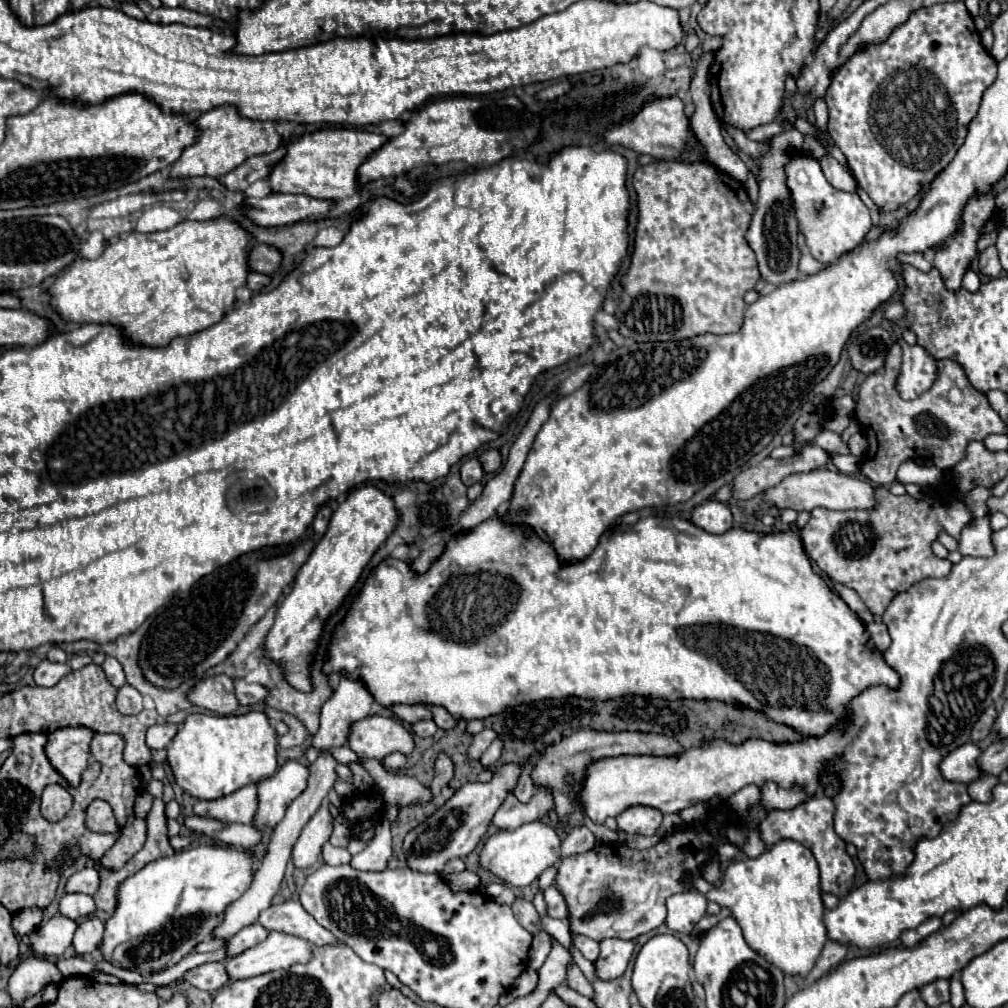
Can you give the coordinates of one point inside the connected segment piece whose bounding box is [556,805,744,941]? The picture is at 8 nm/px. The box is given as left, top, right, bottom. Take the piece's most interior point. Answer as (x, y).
(612, 890)

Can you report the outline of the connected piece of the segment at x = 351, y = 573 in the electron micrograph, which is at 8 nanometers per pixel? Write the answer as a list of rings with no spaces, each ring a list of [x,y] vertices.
[[[362,485],[352,489],[334,511],[326,535],[316,543],[308,561],[300,567],[292,591],[278,605],[274,625],[268,631],[264,643],[268,657],[286,667],[286,679],[292,687],[310,691],[308,663],[312,661],[312,653],[318,647],[318,637],[322,633],[324,621],[350,593],[374,551],[396,529],[398,519],[400,515],[394,499],[376,485]]]

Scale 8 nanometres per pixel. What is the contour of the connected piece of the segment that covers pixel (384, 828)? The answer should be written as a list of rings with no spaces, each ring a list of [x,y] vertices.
[[[380,819],[376,823],[376,837],[364,851],[352,857],[350,865],[358,871],[384,871],[390,857],[392,857],[390,823],[386,819]]]

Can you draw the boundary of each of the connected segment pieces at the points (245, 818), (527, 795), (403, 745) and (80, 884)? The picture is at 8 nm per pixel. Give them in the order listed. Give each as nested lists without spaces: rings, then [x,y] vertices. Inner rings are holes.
[[[250,783],[226,797],[212,801],[198,801],[194,813],[200,817],[214,817],[230,823],[250,823],[258,807],[258,789],[256,783]]]
[[[526,765],[526,769],[522,771],[520,779],[518,779],[518,785],[514,789],[514,797],[520,801],[520,803],[528,803],[534,795],[534,787],[532,787],[532,779],[530,779],[530,765]]]
[[[370,715],[362,721],[356,721],[350,729],[348,745],[360,759],[378,761],[394,751],[404,755],[414,751],[412,733],[402,725],[402,721],[382,715]]]
[[[86,867],[74,873],[66,883],[66,893],[86,893],[94,895],[100,887],[100,873],[94,867]]]

